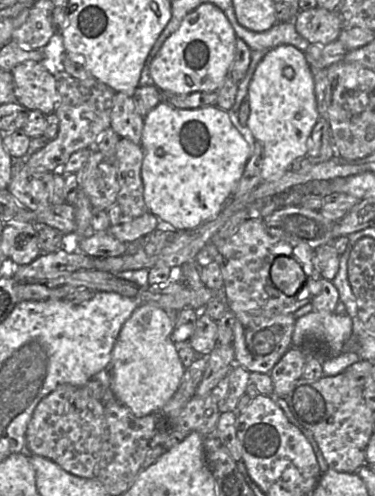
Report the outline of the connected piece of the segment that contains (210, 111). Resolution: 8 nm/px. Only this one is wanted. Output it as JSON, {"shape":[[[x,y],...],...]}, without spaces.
{"shape":[[[160,102],[143,118],[141,178],[148,212],[175,230],[195,229],[214,220],[232,198],[250,157],[250,146],[218,106],[180,109]]]}

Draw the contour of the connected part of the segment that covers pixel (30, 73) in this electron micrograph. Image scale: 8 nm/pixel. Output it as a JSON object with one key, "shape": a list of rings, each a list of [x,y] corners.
{"shape":[[[25,61],[11,70],[14,79],[14,92],[17,103],[27,110],[39,110],[44,115],[55,111],[59,102],[57,79],[41,64],[36,61]]]}

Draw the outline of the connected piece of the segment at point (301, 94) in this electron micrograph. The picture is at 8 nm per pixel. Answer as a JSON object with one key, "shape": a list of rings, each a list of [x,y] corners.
{"shape":[[[287,44],[269,49],[255,69],[249,84],[247,100],[250,105],[247,127],[262,147],[262,182],[276,181],[289,170],[295,160],[306,157],[309,137],[319,121],[314,79],[304,52]]]}

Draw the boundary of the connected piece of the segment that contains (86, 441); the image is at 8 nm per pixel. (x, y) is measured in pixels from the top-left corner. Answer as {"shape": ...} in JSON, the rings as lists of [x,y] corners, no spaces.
{"shape":[[[61,384],[36,406],[26,430],[25,453],[50,459],[78,477],[94,478],[104,432],[102,401],[93,398],[85,387]]]}

